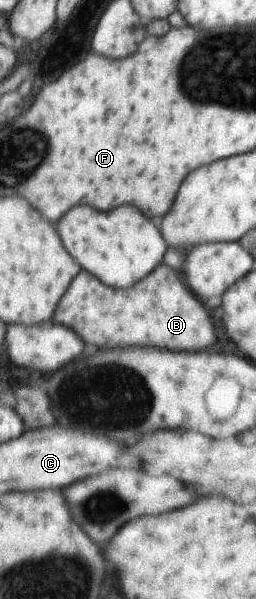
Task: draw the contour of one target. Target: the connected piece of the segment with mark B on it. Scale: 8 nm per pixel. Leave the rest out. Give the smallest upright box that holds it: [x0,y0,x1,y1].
[50,264,216,351]

